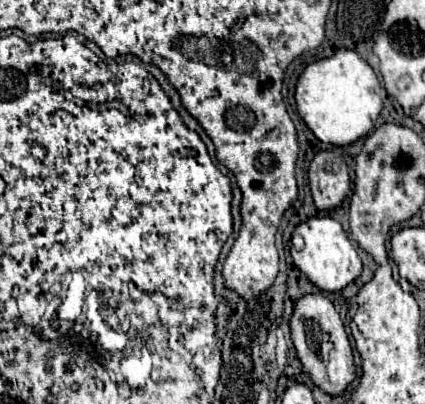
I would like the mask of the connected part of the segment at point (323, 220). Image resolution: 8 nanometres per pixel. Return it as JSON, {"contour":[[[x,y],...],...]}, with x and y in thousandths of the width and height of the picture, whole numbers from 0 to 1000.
{"contour":[[[774,532],[760,537],[727,537],[722,547],[708,547],[694,572],[718,592],[718,611],[708,621],[685,616],[685,636],[694,661],[722,681],[732,700],[741,700],[760,720],[802,720],[812,705],[835,696],[849,681],[849,636],[840,631],[840,616],[826,606],[816,577],[807,572],[802,552],[788,547]]]}

